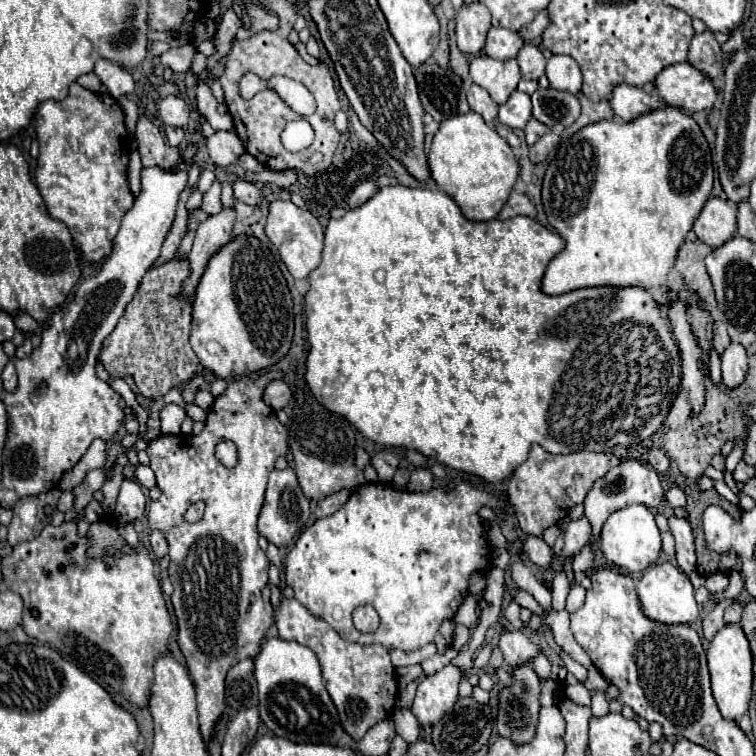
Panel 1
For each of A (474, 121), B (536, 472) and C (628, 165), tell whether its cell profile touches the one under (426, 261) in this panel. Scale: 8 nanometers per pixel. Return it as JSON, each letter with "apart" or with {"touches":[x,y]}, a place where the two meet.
{"A":{"touches":[460,209]},"B":{"touches":[556,454]},"C":{"touches":[584,287]}}

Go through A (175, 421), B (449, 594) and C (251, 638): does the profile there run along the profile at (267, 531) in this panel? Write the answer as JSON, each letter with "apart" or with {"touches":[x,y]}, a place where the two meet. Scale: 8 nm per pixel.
{"A":"apart","B":{"touches":[298,533]},"C":{"touches":[263,502]}}

